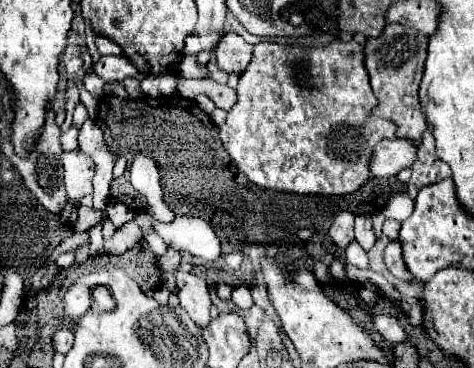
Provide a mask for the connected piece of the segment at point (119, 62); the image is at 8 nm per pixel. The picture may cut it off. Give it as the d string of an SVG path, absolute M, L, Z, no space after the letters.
M102 57L100 63L96 65L96 73L104 79L104 83L114 83L114 81L124 81L126 77L134 77L138 81L146 79L148 75L138 71L130 59L126 57Z

